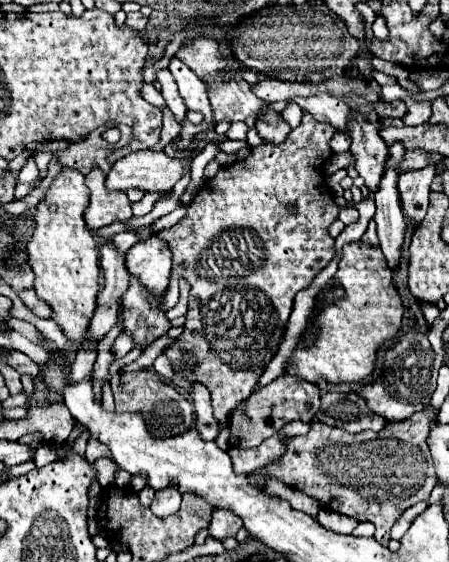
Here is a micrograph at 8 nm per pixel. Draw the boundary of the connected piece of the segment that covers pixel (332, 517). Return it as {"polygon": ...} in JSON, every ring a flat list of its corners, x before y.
{"polygon":[[325,509,319,511,317,521,319,521,325,529,337,531,337,533,353,533,353,529,357,527,357,519,349,519,347,515,333,513,333,511,325,511]]}

